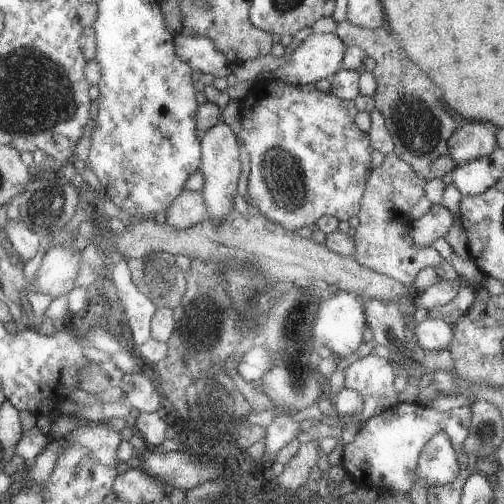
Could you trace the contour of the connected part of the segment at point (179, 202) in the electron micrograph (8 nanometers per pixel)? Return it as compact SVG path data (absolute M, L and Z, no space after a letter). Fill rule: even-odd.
M181 190L165 211L165 223L175 229L187 229L202 221L205 212L203 200L197 192Z

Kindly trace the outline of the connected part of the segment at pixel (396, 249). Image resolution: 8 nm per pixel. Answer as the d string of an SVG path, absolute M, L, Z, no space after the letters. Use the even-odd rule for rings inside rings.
M385 155L383 162L370 170L357 212L357 228L353 232L354 252L352 260L361 267L387 276L409 287L415 276L426 267L437 267L442 260L430 247L417 247L408 236L410 211L424 195L426 182L395 156Z

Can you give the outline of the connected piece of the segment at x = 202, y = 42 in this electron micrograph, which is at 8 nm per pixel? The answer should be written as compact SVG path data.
M179 32L174 36L173 49L179 61L186 63L193 71L213 77L226 77L232 72L230 59L217 51L209 38Z

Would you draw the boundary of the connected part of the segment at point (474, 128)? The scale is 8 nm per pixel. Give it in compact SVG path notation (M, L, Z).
M463 122L447 140L450 158L456 165L489 155L496 148L496 134L485 128L485 122Z

